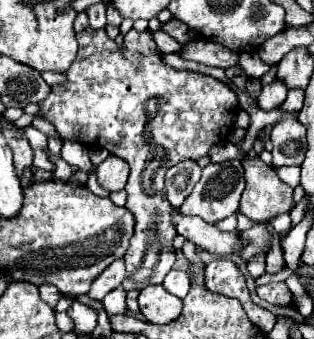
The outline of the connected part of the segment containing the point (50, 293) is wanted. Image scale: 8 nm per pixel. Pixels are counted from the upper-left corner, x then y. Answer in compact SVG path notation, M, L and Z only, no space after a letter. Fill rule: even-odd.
M41 284L39 286L39 296L41 296L43 302L47 302L51 308L55 308L59 298L61 298L61 292L55 286L51 286L51 284Z

